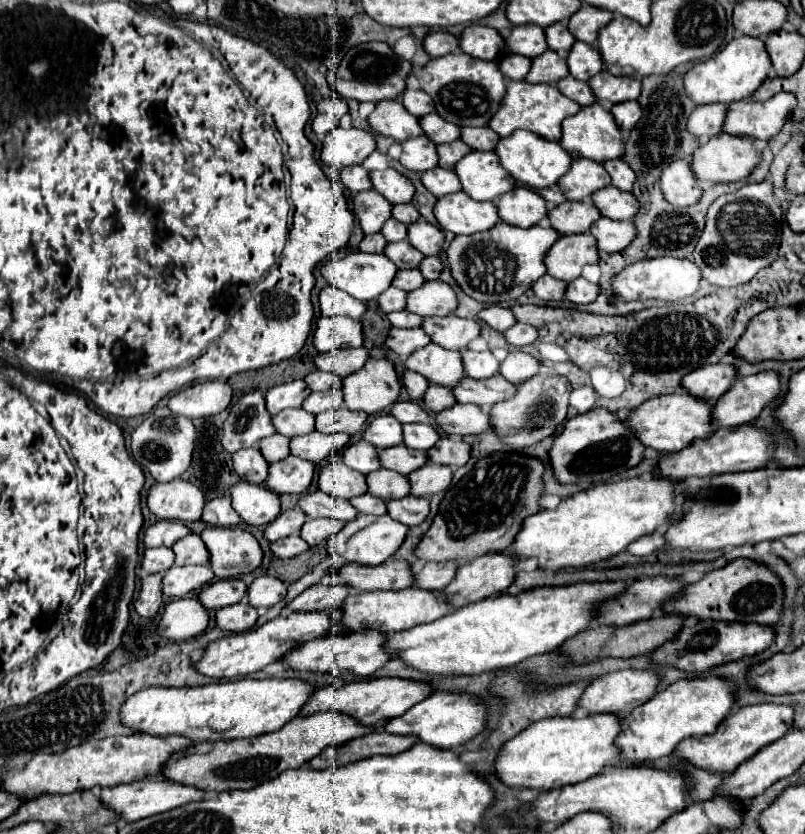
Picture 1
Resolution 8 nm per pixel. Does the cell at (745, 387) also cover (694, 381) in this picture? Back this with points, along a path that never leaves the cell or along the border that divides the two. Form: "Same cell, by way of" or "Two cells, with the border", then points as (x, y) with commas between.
Two cells, with the border (711, 403), (714, 403), (716, 402), (716, 400), (719, 400), (735, 384), (735, 381), (738, 378)

